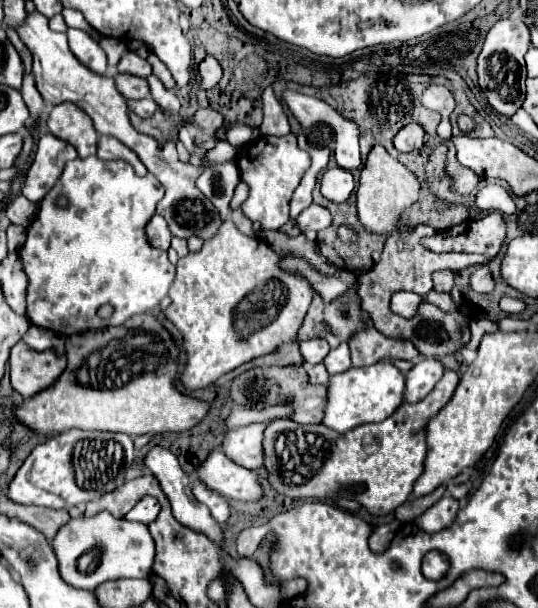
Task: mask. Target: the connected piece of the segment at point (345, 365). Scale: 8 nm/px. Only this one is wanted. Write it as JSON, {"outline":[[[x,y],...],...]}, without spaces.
{"outline":[[[343,343],[343,345],[335,347],[335,349],[331,349],[323,363],[325,363],[329,375],[347,371],[347,369],[351,367],[351,359],[349,359],[349,347],[347,347],[347,343]]]}

